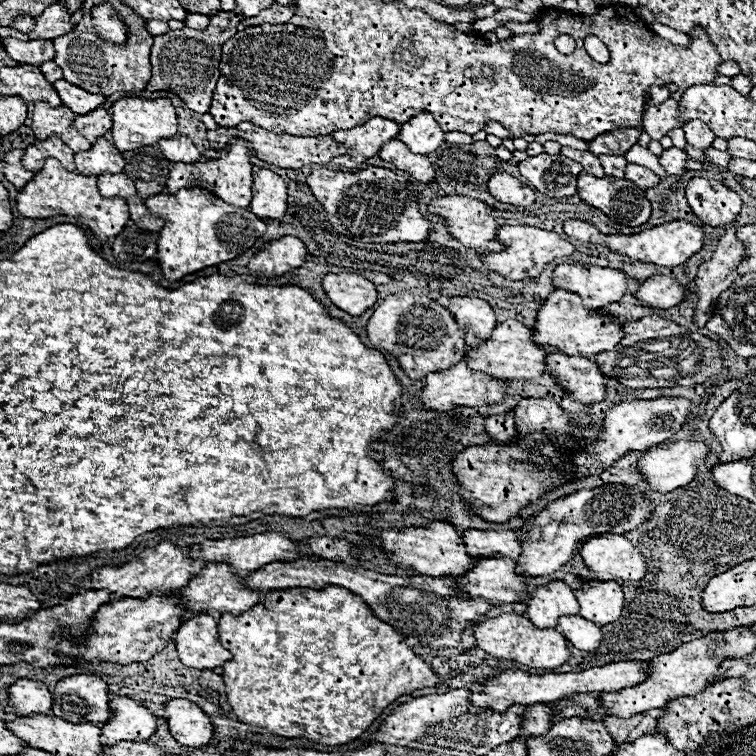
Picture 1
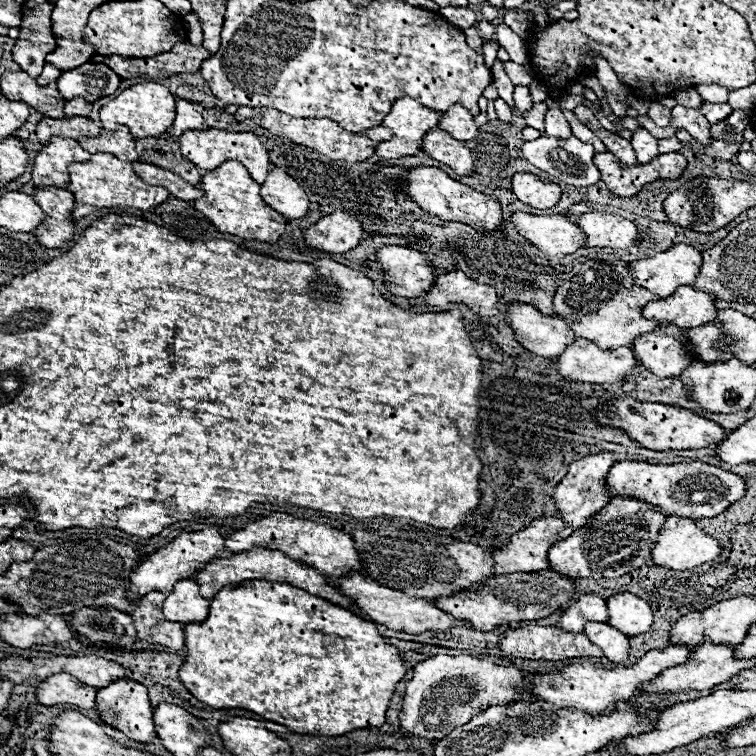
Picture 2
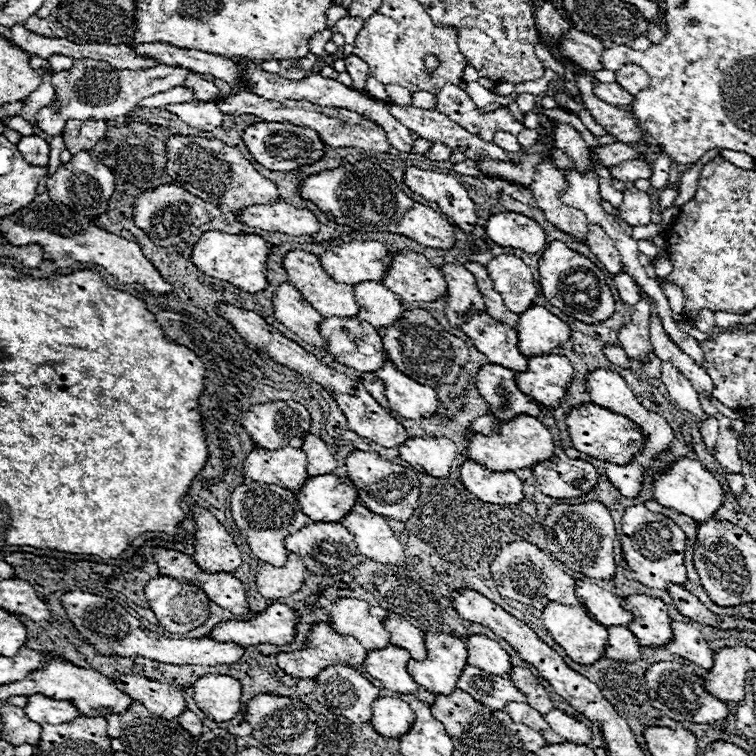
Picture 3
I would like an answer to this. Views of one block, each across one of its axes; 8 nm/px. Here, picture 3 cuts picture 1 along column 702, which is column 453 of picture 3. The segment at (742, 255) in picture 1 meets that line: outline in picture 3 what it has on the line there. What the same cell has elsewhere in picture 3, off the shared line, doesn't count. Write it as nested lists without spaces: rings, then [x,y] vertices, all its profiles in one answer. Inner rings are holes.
[[[444,264],[442,274],[448,284],[444,312],[452,326],[460,326],[468,310],[486,310],[482,294],[476,288],[476,280],[464,266]]]

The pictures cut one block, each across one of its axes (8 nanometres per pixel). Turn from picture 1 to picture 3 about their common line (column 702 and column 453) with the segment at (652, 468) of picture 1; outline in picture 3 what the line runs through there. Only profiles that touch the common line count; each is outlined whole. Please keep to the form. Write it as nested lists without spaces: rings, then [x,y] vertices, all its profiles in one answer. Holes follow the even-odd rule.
[[[414,436],[414,438],[408,438],[406,442],[402,442],[398,446],[398,452],[400,452],[400,458],[406,460],[412,468],[420,466],[424,470],[418,470],[418,472],[426,472],[428,476],[434,476],[434,478],[446,478],[450,474],[450,466],[456,458],[456,444],[448,438],[438,438],[438,436]]]

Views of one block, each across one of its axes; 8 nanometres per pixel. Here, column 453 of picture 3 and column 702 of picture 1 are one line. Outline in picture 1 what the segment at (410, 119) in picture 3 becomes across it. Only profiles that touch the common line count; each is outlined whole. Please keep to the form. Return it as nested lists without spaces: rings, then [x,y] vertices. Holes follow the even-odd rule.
[[[690,120],[690,122],[686,122],[682,128],[684,128],[684,132],[686,132],[686,142],[688,142],[690,146],[694,146],[694,148],[700,148],[700,150],[710,148],[710,144],[712,144],[714,138],[716,138],[716,136],[710,132],[708,124],[704,124],[702,120]]]

